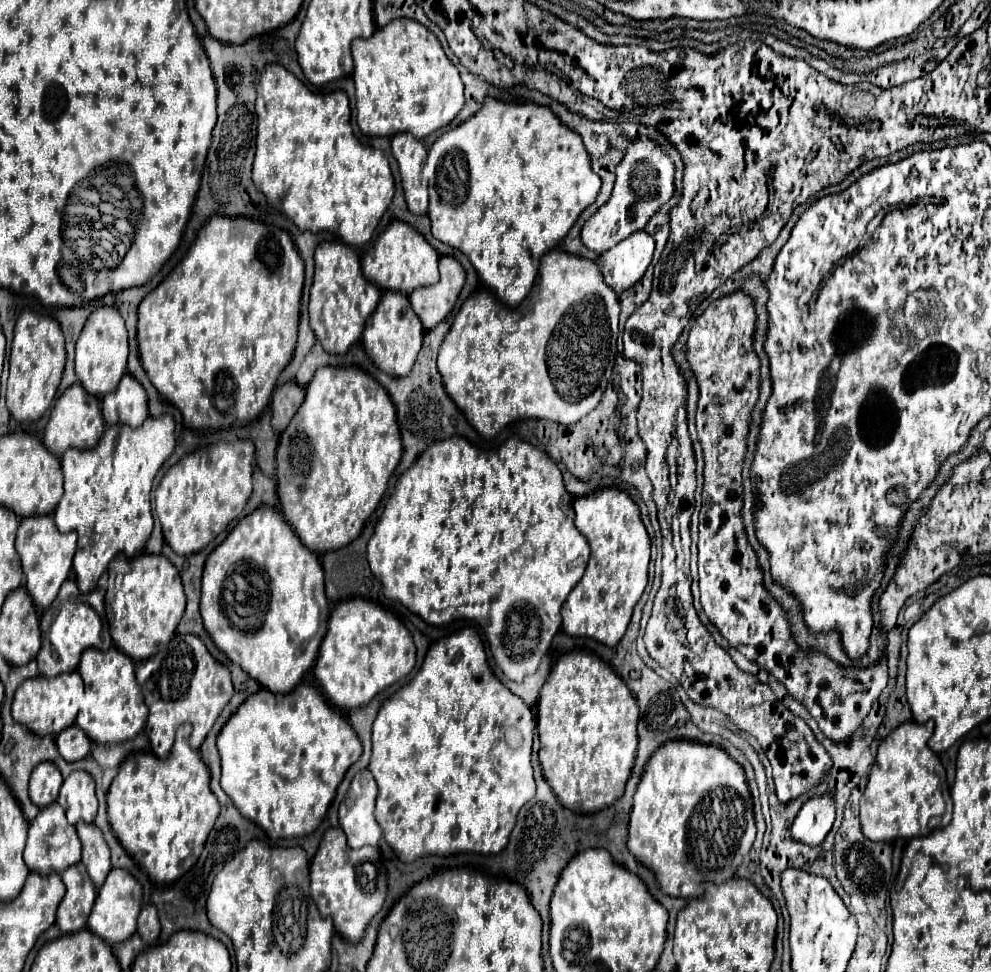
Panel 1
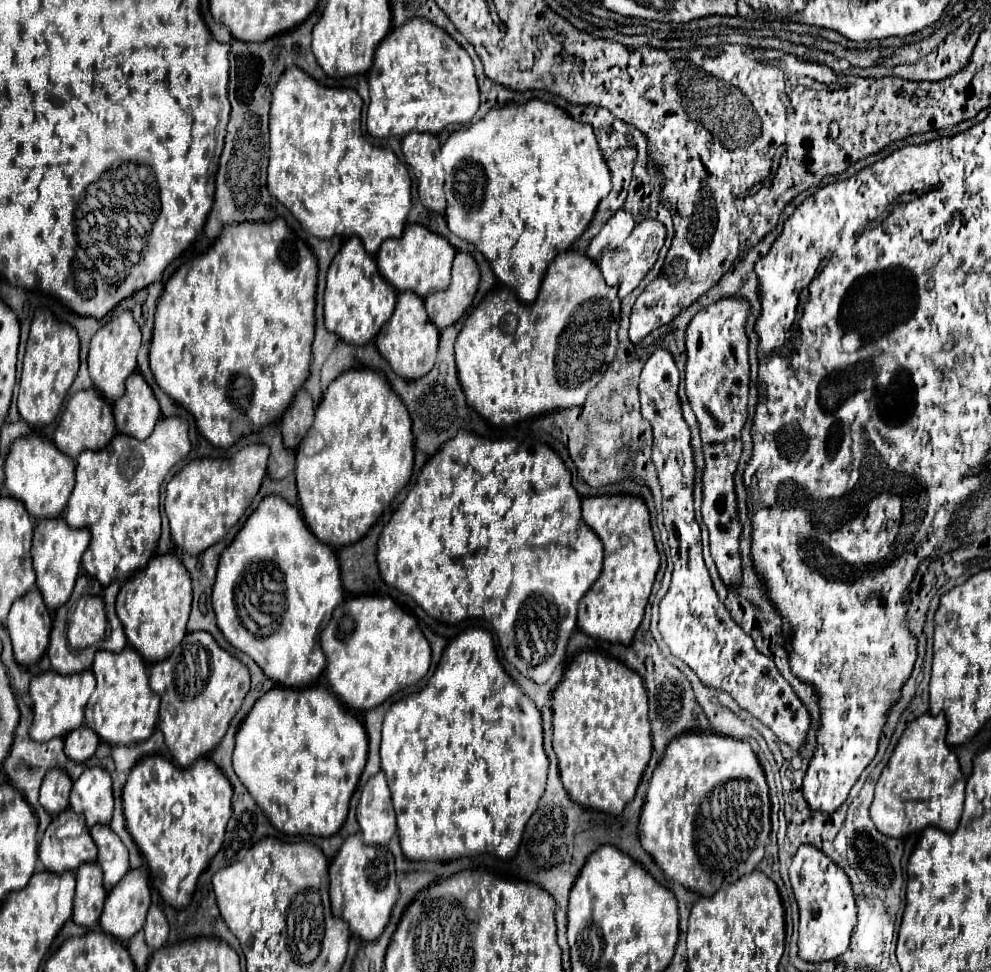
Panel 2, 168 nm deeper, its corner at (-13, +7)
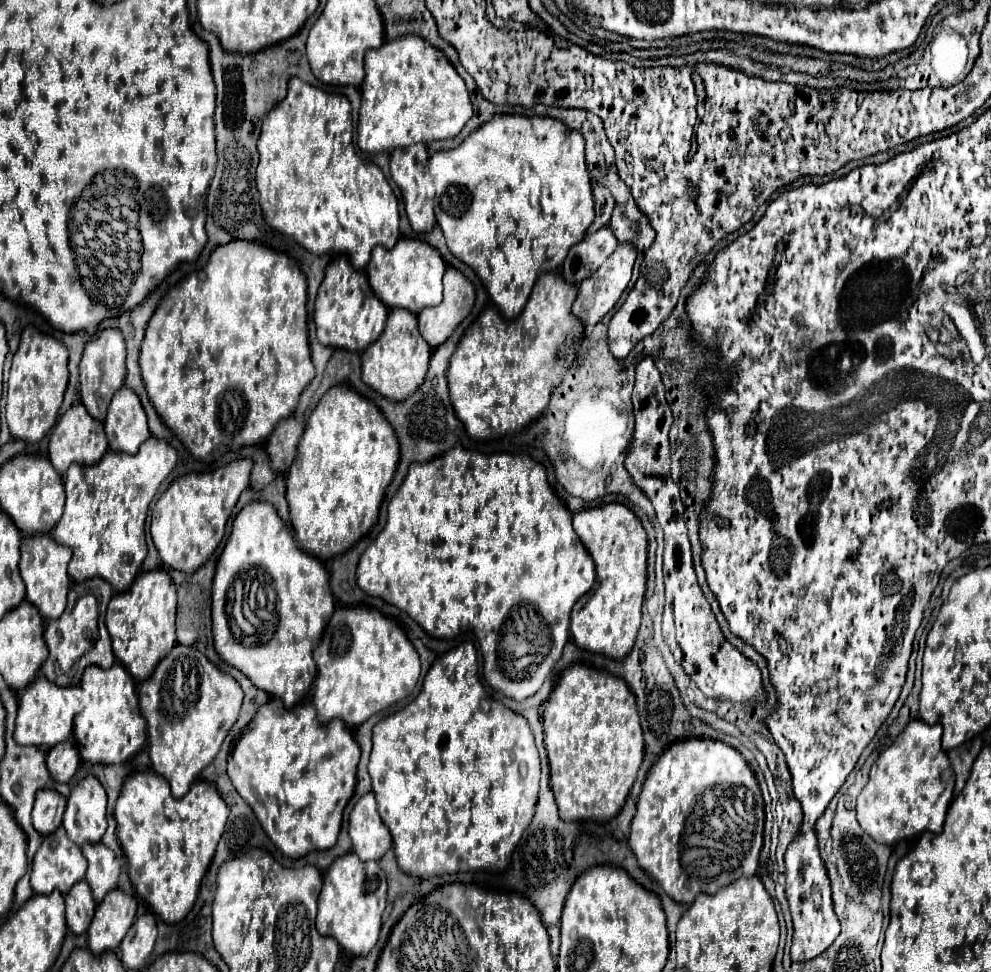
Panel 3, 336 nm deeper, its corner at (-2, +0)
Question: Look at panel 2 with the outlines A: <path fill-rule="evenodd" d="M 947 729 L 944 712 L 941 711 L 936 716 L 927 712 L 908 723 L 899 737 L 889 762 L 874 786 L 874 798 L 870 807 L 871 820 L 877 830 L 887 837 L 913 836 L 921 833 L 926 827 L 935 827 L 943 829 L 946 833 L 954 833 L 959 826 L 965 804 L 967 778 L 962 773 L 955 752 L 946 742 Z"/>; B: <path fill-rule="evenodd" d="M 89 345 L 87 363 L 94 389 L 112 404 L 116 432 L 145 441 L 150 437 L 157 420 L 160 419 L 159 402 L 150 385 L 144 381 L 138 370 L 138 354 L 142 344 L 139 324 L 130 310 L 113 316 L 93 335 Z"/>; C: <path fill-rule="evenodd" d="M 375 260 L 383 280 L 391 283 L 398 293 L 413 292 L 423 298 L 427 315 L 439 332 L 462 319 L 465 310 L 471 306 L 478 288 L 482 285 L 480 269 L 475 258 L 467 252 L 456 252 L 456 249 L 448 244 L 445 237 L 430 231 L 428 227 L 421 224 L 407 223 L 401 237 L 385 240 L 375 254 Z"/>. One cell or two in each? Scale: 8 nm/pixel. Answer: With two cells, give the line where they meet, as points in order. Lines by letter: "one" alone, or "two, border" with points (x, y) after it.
A: one
B: two, border (137, 370), (124, 381), (122, 394), (111, 403)
C: two, border (456, 252), (450, 268), (451, 278), (448, 285), (445, 288), (429, 292), (423, 298)

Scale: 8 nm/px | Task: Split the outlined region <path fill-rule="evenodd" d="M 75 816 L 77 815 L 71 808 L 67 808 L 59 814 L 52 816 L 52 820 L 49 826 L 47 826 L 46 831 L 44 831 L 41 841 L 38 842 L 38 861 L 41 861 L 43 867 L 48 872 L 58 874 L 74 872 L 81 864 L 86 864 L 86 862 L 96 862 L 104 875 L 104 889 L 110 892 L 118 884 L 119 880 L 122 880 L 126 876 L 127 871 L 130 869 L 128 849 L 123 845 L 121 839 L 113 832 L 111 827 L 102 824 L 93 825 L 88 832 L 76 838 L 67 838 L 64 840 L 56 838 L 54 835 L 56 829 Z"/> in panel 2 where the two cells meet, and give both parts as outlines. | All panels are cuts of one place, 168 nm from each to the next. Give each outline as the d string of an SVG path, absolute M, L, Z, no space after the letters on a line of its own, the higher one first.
M71 808L52 816L41 841L38 842L38 861L41 861L48 872L74 872L81 864L96 862L97 848L89 832L64 840L54 835L60 825L75 816L77 815Z
M95 824L88 832L96 844L96 863L104 875L104 889L110 892L130 869L128 849L108 825Z

